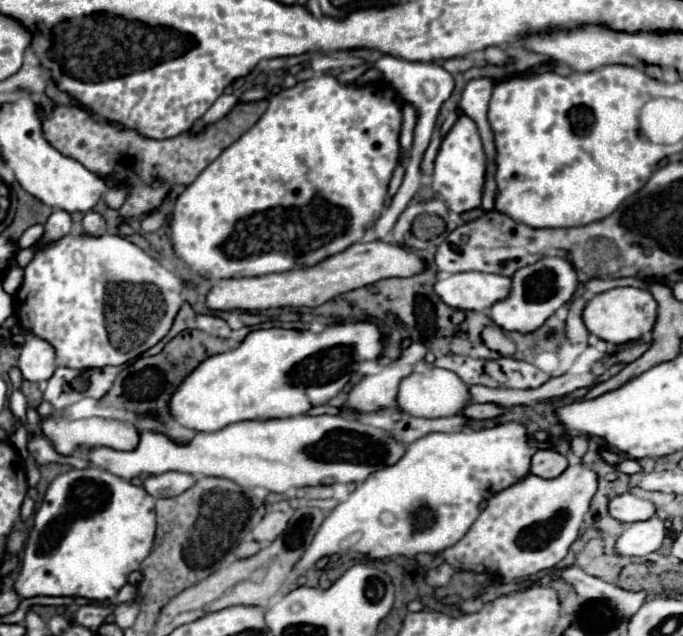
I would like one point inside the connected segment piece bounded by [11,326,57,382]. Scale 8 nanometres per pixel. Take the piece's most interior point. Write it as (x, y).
(37, 362)

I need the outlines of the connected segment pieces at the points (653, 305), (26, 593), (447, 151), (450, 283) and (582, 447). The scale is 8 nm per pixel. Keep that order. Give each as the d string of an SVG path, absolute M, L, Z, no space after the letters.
M613 288L589 300L587 308L583 310L583 320L585 320L587 330L605 342L611 342L611 344L637 342L647 332L653 330L653 324L657 320L657 302L653 300L649 290Z
M85 468L59 474L47 488L41 508L35 512L33 528L27 536L21 560L21 572L13 590L23 598L35 596L79 596L87 600L111 600L127 584L131 572L139 570L141 562L153 548L157 518L155 498L141 486L133 486L123 478L103 470Z
M463 114L455 122L455 126L449 130L449 134L445 136L439 148L431 188L449 206L451 212L461 214L481 206L483 184L485 184L485 154L483 154L479 130L477 130L477 124Z
M459 272L435 284L437 296L461 310L489 310L493 304L507 300L511 278L485 272Z
M581 432L573 434L573 438L571 438L571 452L575 456L583 456L587 452L587 448L589 448L589 442L591 442L589 434L581 434Z

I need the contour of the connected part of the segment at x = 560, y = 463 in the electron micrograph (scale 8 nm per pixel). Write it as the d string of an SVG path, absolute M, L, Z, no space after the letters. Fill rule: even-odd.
M537 450L531 458L531 474L539 478L557 478L567 468L567 458L553 450Z

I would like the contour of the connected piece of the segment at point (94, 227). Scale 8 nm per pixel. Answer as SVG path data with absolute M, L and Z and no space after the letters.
M87 212L81 222L81 232L87 236L101 236L105 234L105 220L97 212Z

